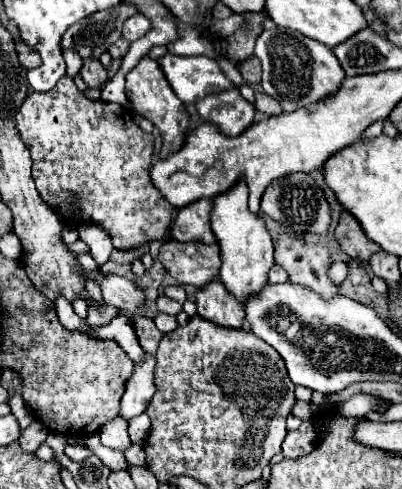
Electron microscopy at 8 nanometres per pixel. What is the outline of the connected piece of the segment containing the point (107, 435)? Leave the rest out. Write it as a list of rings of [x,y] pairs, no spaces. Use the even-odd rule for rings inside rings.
[[[112,419],[108,421],[102,429],[100,429],[100,441],[102,445],[116,449],[116,451],[126,451],[128,447],[132,447],[130,435],[128,435],[128,423],[124,419]]]

